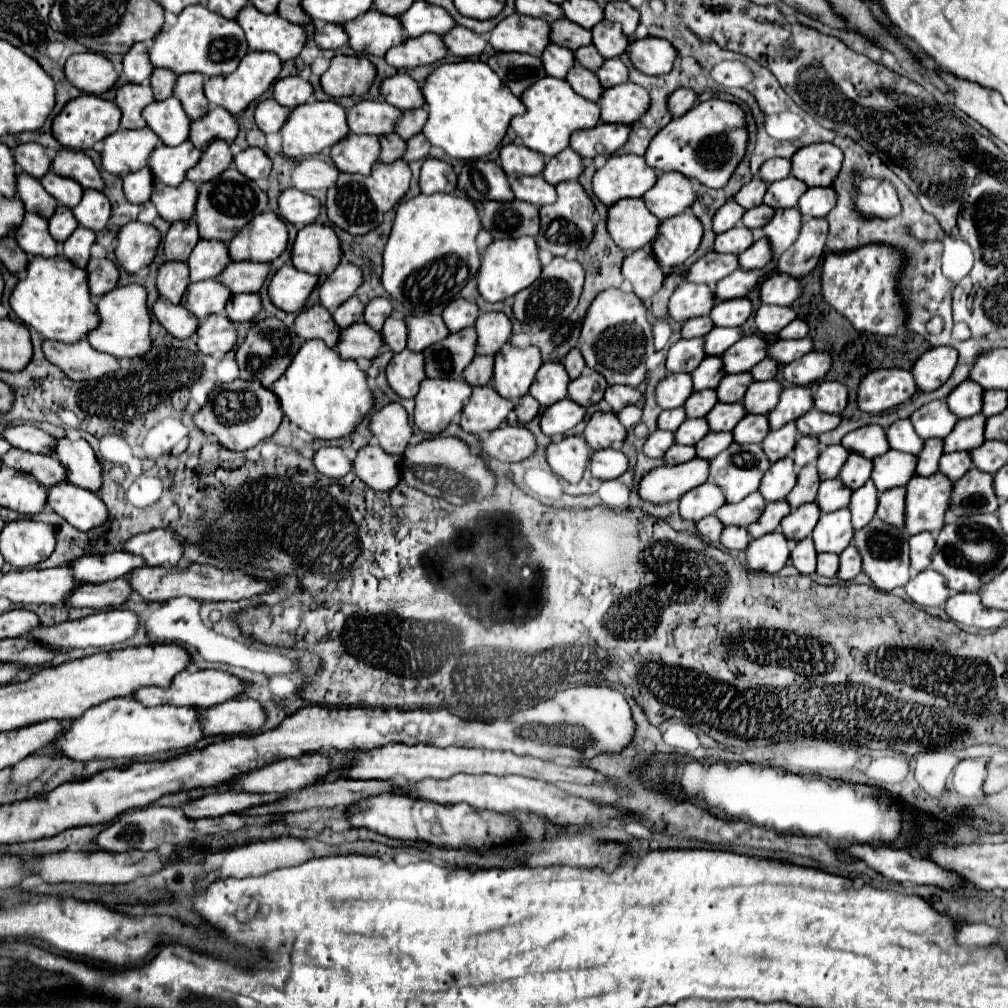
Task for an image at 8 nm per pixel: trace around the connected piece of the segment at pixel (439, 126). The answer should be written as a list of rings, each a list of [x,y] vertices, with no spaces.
[[[479,60],[441,64],[427,76],[421,92],[429,112],[421,132],[431,146],[461,160],[477,160],[493,152],[503,140],[511,118],[525,112],[523,102],[509,92],[485,62]]]

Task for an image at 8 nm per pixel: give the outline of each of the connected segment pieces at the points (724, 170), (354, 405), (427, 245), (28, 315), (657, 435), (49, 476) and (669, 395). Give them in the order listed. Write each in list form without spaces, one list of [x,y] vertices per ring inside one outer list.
[[[713,98],[695,104],[687,114],[673,118],[665,128],[661,128],[653,136],[643,158],[651,168],[663,172],[675,170],[687,178],[697,178],[709,188],[723,188],[731,178],[735,166],[741,162],[745,144],[747,128],[743,110],[733,102]]]
[[[307,340],[291,360],[287,372],[271,386],[283,414],[309,432],[313,438],[333,440],[343,438],[355,430],[357,416],[365,416],[373,406],[371,390],[365,384],[365,372],[353,360],[339,358],[337,350],[325,346],[321,340]]]
[[[419,194],[403,200],[397,206],[391,236],[383,250],[383,288],[393,300],[407,304],[407,310],[413,314],[425,314],[439,304],[449,304],[465,282],[477,274],[479,250],[475,238],[479,230],[477,210],[465,196]]]
[[[33,256],[27,264],[27,276],[17,282],[9,296],[9,304],[23,324],[35,328],[43,338],[49,340],[77,342],[99,324],[97,308],[91,302],[87,288],[87,272],[59,256]]]
[[[655,430],[655,432],[647,438],[647,442],[645,442],[645,446],[643,446],[643,452],[645,452],[645,456],[649,456],[649,458],[663,458],[663,454],[667,452],[667,448],[669,448],[673,442],[675,442],[675,440],[673,440],[673,432]]]
[[[11,448],[7,454],[1,456],[1,462],[3,466],[35,476],[35,480],[39,480],[45,488],[51,488],[53,484],[65,480],[65,468],[57,462],[55,456],[31,454],[31,452]]]
[[[669,374],[657,384],[655,400],[657,400],[657,406],[663,410],[679,408],[685,404],[691,392],[693,392],[691,374]]]

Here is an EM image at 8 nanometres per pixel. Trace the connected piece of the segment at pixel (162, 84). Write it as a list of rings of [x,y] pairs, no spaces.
[[[155,68],[151,74],[151,88],[153,88],[153,96],[155,100],[165,100],[173,94],[173,84],[175,84],[175,74],[171,70],[163,70],[163,68]]]

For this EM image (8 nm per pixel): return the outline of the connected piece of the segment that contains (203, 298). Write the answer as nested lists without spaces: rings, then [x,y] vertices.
[[[211,278],[189,284],[181,300],[181,306],[185,306],[199,320],[205,320],[209,314],[223,312],[229,298],[231,298],[231,290],[225,288],[221,282],[217,282],[215,278]]]

